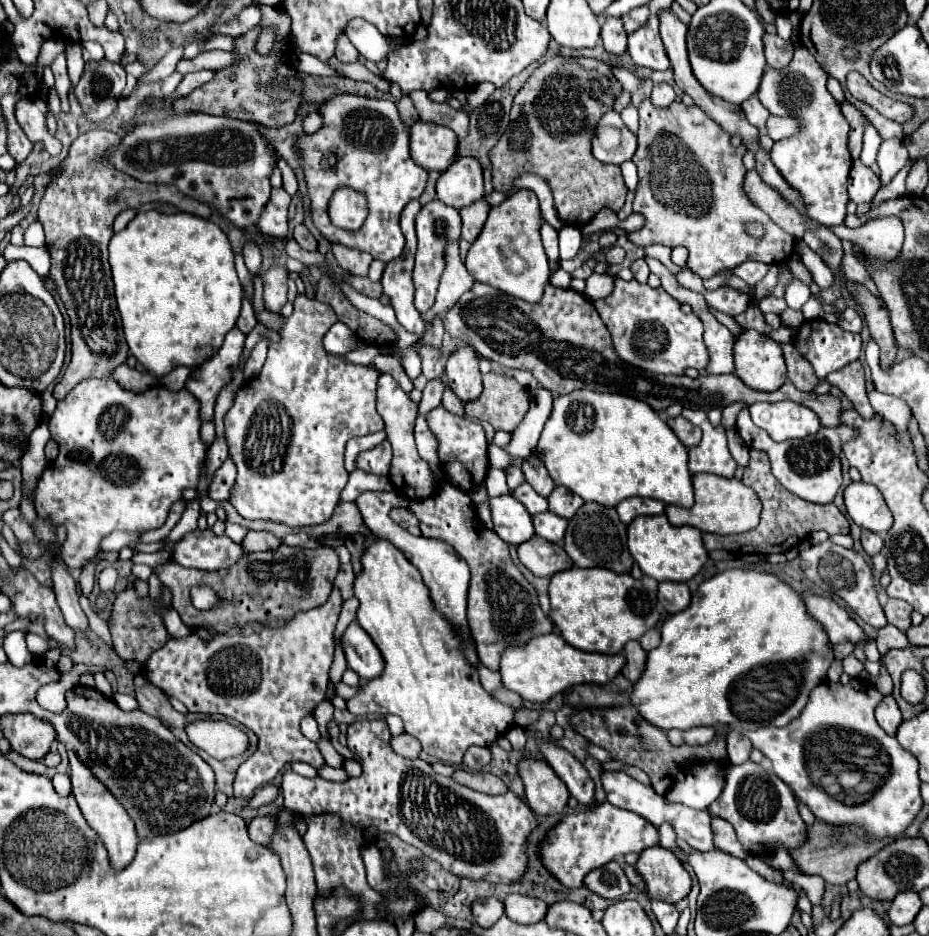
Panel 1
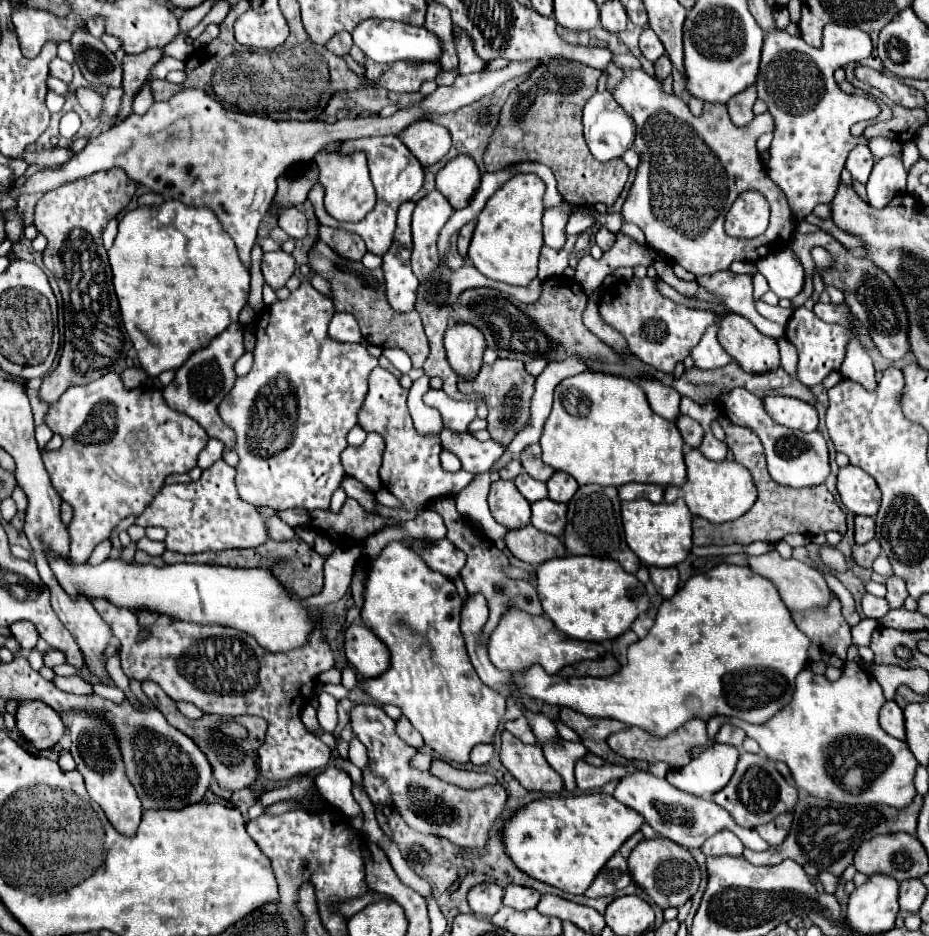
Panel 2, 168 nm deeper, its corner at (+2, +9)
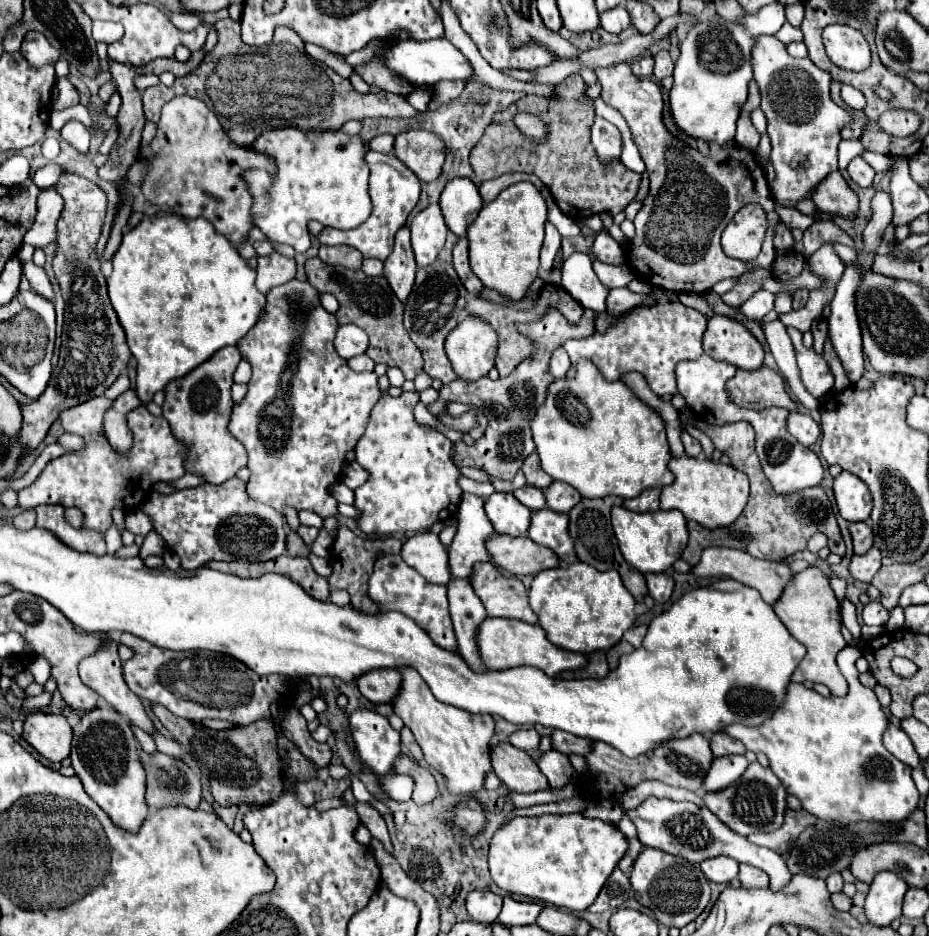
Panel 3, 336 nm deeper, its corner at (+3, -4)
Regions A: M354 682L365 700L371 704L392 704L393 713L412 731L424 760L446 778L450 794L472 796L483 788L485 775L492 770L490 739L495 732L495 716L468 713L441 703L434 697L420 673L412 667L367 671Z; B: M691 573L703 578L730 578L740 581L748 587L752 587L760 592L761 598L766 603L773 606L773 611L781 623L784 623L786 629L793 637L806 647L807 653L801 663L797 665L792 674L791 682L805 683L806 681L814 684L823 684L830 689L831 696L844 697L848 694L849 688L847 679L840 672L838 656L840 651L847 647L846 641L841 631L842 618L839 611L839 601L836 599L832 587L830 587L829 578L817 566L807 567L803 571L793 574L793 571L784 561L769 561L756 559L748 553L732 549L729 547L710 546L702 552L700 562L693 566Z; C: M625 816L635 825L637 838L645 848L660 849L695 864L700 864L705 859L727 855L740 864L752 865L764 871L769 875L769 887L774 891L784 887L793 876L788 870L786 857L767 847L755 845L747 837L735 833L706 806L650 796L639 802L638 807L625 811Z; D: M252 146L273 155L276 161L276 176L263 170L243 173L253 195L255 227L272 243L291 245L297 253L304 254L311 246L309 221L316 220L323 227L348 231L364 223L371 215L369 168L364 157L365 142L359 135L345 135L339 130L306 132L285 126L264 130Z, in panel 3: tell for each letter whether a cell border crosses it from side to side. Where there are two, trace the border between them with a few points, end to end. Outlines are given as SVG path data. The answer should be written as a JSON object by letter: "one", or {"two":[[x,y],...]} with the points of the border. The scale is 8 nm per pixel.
{"A":{"two":[[397,668],[401,678],[400,686],[391,702]]},"B":{"two":[[793,574],[783,590],[773,606]]},"C":"one","D":"one"}

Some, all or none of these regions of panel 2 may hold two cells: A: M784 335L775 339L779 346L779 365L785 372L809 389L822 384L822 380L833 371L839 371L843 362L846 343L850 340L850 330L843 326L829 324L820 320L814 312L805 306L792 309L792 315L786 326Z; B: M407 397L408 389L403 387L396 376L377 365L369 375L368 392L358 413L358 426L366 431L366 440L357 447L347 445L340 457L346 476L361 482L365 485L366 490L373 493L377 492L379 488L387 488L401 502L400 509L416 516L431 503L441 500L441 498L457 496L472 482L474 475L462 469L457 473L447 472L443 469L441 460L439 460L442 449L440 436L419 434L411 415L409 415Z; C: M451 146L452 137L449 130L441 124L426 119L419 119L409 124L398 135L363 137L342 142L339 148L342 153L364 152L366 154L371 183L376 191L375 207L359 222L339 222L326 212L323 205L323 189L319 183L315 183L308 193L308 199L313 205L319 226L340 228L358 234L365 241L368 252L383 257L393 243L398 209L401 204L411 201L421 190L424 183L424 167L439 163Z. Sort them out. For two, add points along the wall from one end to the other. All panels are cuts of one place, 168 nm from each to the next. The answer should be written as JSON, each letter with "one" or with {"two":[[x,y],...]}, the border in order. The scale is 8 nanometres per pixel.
{"A":{"two":[[784,335],[796,349],[798,358],[796,362],[796,377]]},"B":{"two":[[367,433],[377,433],[384,442],[381,465],[378,470],[378,478],[382,486]]},"C":{"two":[[398,135],[398,139],[423,167]]}}

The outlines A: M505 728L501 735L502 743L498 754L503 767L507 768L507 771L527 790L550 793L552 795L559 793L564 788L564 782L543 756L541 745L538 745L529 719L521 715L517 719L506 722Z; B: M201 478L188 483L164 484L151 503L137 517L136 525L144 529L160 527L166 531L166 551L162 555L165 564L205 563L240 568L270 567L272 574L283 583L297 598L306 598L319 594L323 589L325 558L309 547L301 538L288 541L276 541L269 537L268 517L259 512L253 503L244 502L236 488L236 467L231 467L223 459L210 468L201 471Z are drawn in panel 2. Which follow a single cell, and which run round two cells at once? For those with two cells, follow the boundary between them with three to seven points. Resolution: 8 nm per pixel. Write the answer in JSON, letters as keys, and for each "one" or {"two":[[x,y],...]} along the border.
{"A":{"two":[[505,729],[525,743],[537,744]]},"B":{"two":[[270,539],[254,547],[218,551],[185,554],[166,550]]}}

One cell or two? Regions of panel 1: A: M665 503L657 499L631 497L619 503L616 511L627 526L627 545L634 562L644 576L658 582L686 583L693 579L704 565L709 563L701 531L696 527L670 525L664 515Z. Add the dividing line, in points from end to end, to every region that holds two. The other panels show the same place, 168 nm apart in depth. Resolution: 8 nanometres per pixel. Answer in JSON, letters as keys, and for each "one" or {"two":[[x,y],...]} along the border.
{"A":{"two":[[663,514],[637,516],[628,526]]}}

